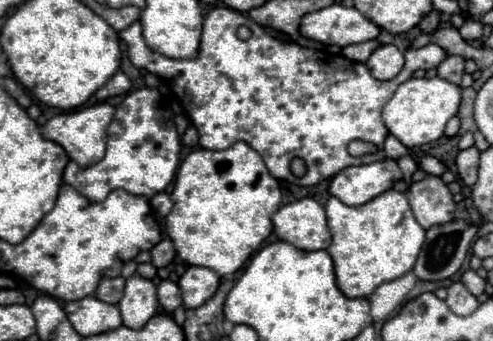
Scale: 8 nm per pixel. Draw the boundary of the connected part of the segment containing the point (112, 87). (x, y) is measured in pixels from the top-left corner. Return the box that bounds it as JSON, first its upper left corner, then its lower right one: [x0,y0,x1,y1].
[96,72,132,100]

